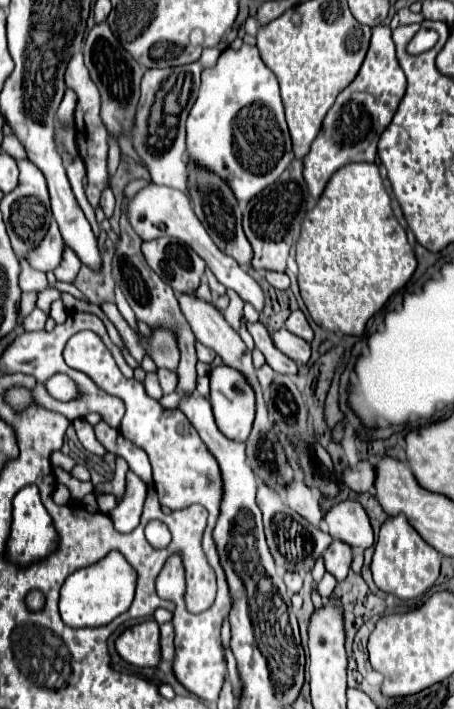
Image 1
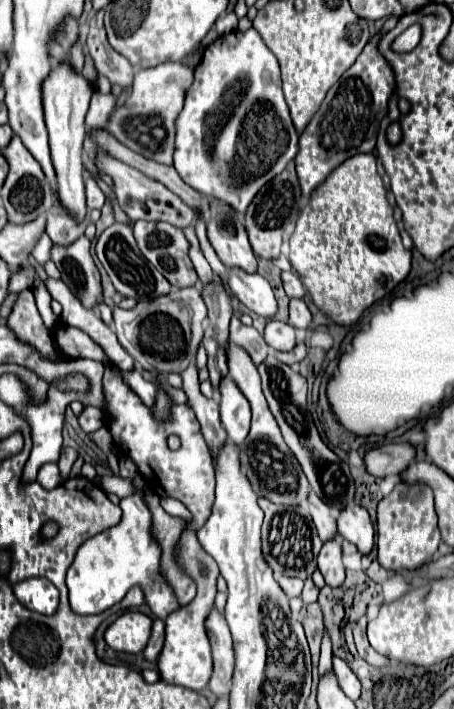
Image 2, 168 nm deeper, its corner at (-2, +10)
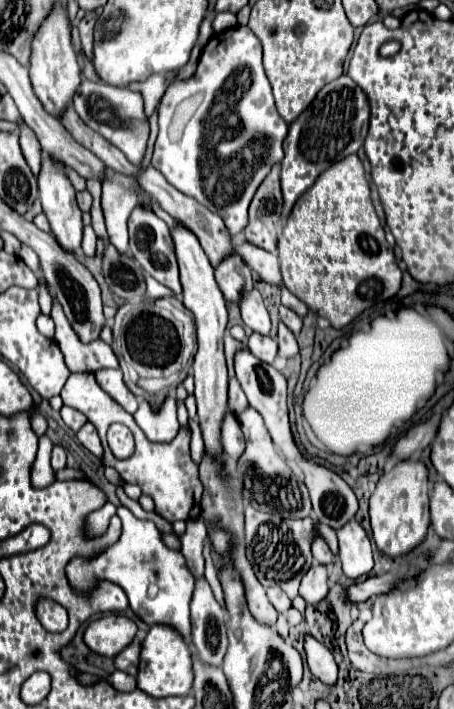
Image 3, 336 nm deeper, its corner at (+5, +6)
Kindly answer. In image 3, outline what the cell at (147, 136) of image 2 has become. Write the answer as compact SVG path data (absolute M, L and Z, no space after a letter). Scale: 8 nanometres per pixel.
M84 80L78 86L72 106L78 112L78 116L84 120L84 124L88 124L92 130L102 134L116 148L120 148L132 164L140 164L144 160L148 148L150 124L148 124L148 116L144 114L144 100L140 92Z

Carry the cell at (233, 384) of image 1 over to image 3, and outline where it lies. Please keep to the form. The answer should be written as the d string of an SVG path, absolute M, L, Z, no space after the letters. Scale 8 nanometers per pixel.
M226 412L224 420L222 420L222 448L224 452L232 458L232 460L238 460L238 456L242 454L242 448L244 448L244 436L242 436L242 430L240 430L240 424L238 424L238 418L234 412Z

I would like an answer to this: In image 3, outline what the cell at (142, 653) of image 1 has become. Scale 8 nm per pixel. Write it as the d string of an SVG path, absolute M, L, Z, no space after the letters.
M110 614L90 622L84 632L84 642L102 656L118 656L136 636L138 626L124 614Z

